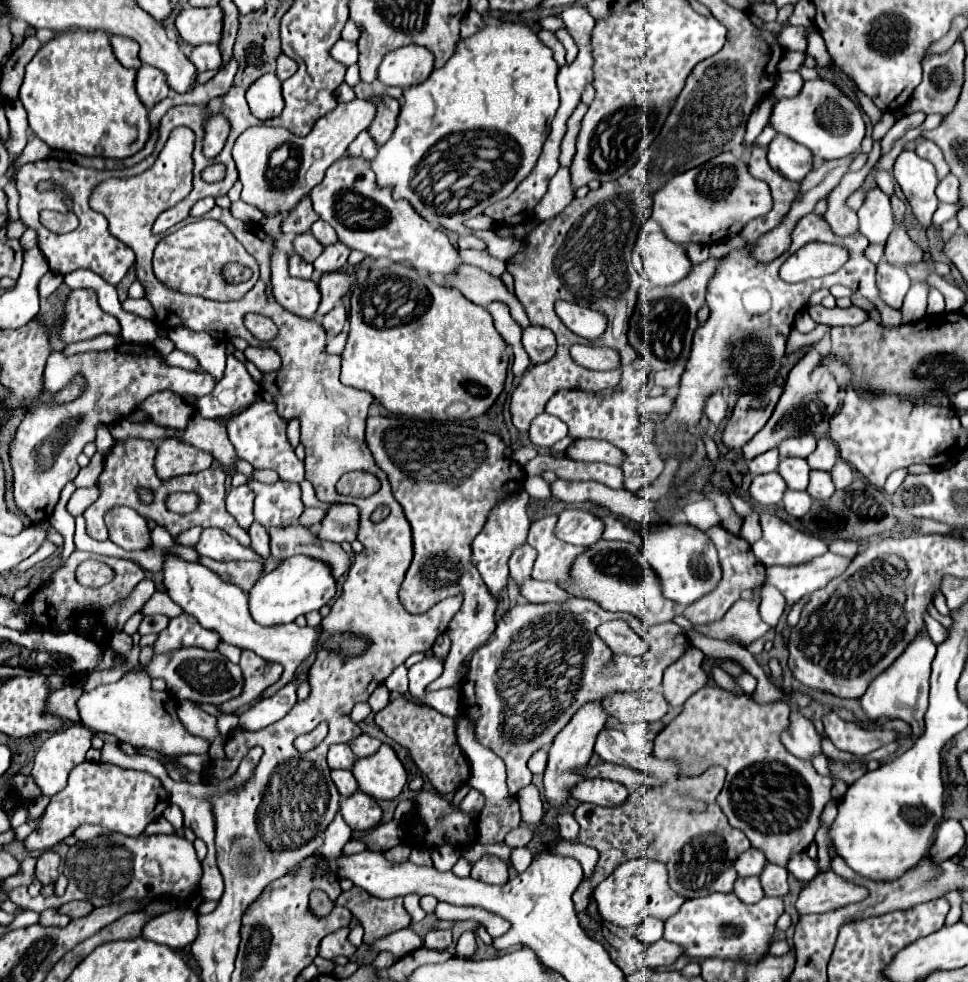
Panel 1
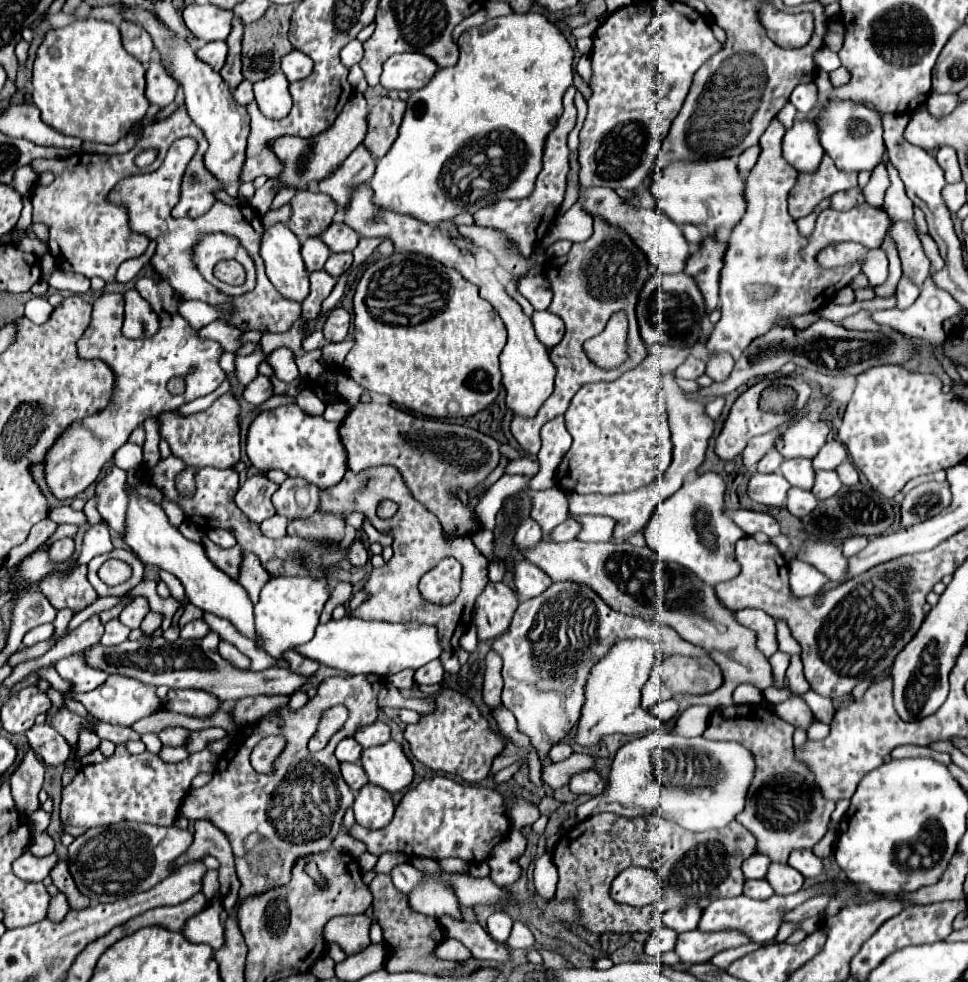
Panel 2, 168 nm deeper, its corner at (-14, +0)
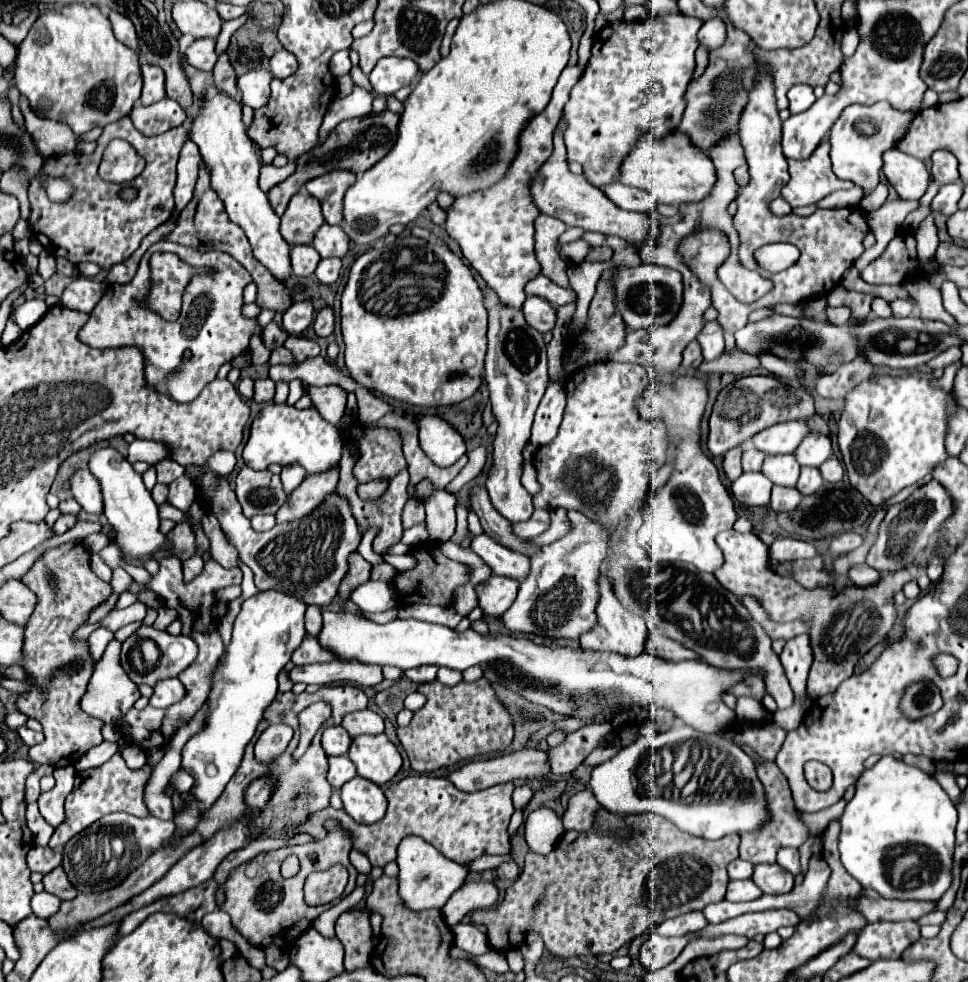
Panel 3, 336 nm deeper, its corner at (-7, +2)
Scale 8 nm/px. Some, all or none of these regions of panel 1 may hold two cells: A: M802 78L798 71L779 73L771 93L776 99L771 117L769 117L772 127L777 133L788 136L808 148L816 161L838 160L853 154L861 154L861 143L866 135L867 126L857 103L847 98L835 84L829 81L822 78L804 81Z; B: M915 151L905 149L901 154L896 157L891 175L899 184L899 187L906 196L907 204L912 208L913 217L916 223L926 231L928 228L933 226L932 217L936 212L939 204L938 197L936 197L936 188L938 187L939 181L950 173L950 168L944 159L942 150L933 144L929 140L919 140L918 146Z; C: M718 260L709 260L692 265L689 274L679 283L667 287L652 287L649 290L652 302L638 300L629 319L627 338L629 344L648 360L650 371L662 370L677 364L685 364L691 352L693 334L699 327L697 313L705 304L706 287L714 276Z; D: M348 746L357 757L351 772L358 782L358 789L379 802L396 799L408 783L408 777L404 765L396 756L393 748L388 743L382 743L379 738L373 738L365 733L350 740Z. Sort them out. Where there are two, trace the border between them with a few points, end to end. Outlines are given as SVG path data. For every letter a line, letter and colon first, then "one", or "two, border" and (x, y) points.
A: two, border (805, 81), (794, 96), (782, 97), (776, 100)
B: two, border (915, 150), (921, 157), (932, 164), (939, 180)
C: one
D: two, border (383, 743), (371, 754), (357, 758)

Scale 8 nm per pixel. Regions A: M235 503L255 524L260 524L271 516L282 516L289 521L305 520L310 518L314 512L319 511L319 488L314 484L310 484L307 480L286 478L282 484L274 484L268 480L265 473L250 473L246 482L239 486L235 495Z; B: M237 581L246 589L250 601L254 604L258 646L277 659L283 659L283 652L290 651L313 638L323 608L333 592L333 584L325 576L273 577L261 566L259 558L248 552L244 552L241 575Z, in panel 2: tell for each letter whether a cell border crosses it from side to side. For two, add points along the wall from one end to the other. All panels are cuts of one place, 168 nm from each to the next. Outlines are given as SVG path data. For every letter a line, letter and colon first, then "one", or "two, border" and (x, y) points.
A: two, border (279, 485), (270, 497), (276, 514)
B: two, border (272, 576), (261, 588), (254, 605)

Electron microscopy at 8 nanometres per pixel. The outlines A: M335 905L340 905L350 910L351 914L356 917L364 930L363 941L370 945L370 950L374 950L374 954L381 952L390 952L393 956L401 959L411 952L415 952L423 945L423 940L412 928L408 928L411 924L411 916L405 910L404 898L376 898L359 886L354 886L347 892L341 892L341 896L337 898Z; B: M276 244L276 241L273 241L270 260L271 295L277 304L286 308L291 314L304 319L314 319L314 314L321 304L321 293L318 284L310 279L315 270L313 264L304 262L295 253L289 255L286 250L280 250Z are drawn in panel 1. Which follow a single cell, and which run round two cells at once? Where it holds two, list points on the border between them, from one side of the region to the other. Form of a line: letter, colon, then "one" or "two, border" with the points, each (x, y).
A: two, border (407, 928), (403, 927), (378, 937), (368, 944)
B: two, border (289, 255), (289, 273), (293, 276), (310, 280)

